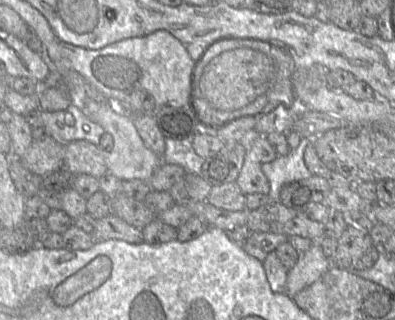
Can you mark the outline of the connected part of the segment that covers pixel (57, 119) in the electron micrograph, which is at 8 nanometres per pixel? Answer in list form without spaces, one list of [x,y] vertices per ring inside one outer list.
[[[71,104],[65,110],[58,111],[47,112],[42,108],[41,110],[39,126],[45,135],[63,144],[85,140],[99,145],[104,129],[101,125],[92,122],[77,105]]]

